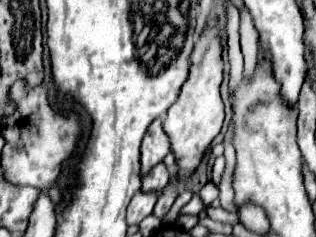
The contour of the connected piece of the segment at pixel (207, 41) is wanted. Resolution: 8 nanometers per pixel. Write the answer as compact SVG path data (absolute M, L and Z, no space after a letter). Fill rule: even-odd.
M208 25L192 51L192 57L190 57L192 67L190 67L188 81L184 83L178 101L166 113L164 131L170 139L170 151L176 157L176 175L168 181L168 185L158 195L158 201L154 205L154 215L158 219L162 219L170 211L174 199L180 193L182 183L196 171L196 167L200 165L200 161L204 157L204 151L208 149L208 145L214 141L214 137L222 129L224 105L220 99L220 83L222 83L222 75L224 75L224 65L222 65L220 53L222 53L222 45L220 45L218 31Z

